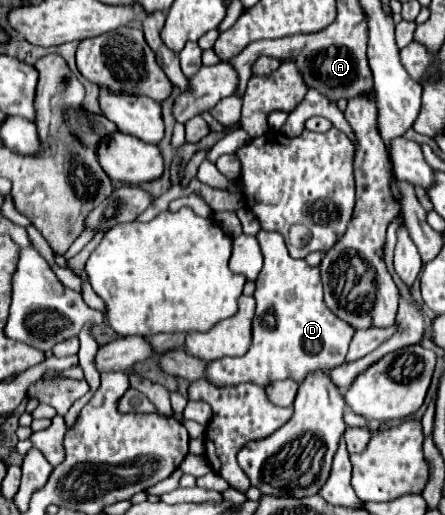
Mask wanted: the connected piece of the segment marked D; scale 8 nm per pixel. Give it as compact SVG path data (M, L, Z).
M260 230L256 240L264 254L264 266L256 278L256 314L252 320L252 344L240 358L220 358L206 366L206 378L218 388L252 382L268 386L274 380L292 378L304 382L310 372L328 372L346 360L354 326L340 320L322 300L318 268L288 254L278 232Z

